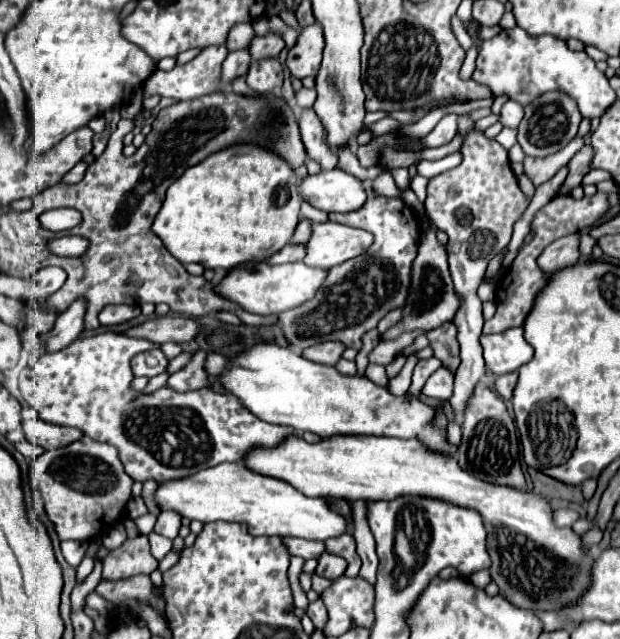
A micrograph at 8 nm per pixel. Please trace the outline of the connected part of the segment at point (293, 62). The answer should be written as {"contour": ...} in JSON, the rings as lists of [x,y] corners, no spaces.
{"contour":[[[319,23],[305,27],[285,59],[285,65],[291,71],[291,75],[297,79],[303,79],[307,75],[315,77],[319,71],[323,45],[323,31]]]}

